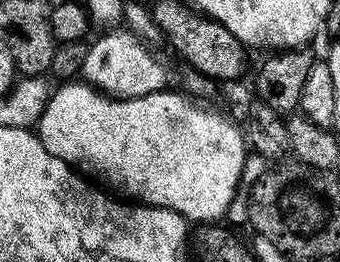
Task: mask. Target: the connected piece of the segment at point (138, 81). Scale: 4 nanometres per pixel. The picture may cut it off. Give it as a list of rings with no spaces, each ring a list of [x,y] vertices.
[[[110,28],[86,50],[82,58],[82,74],[95,90],[109,94],[111,98],[139,98],[156,94],[167,89],[170,70],[149,50],[145,41],[127,28]]]

